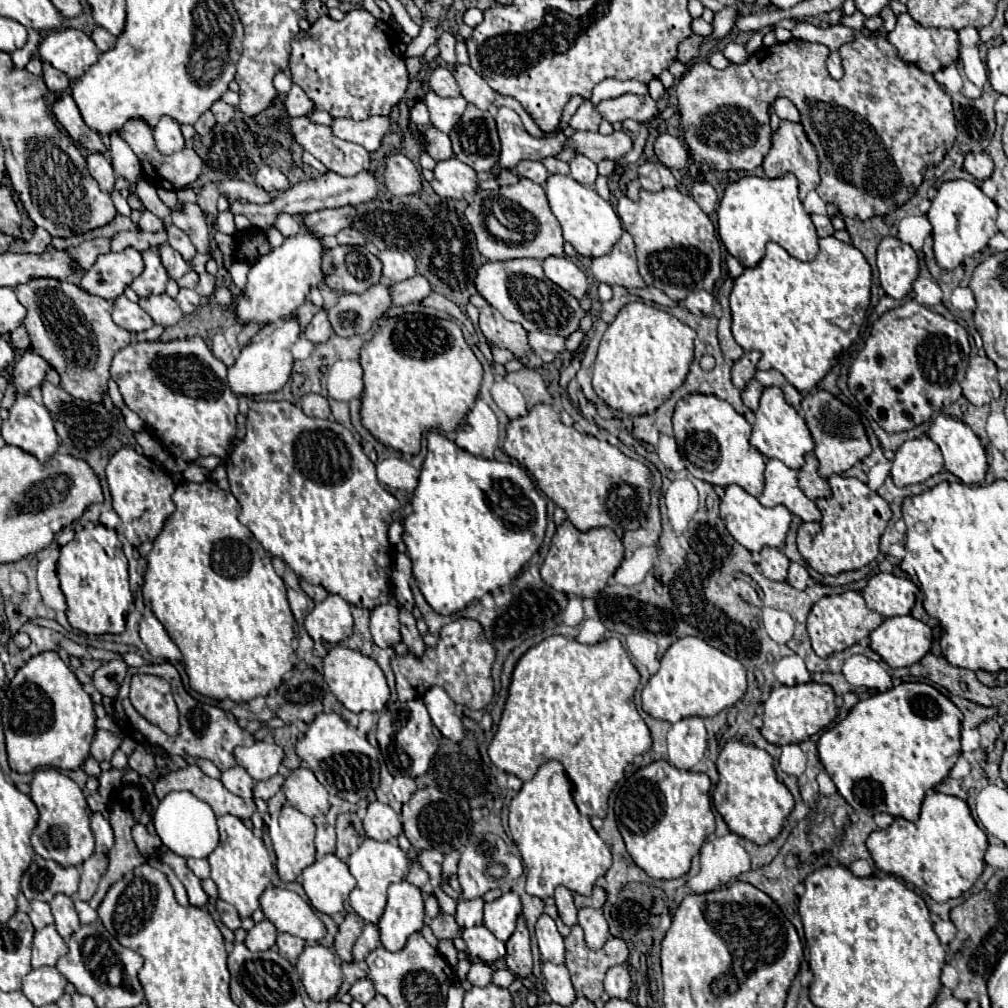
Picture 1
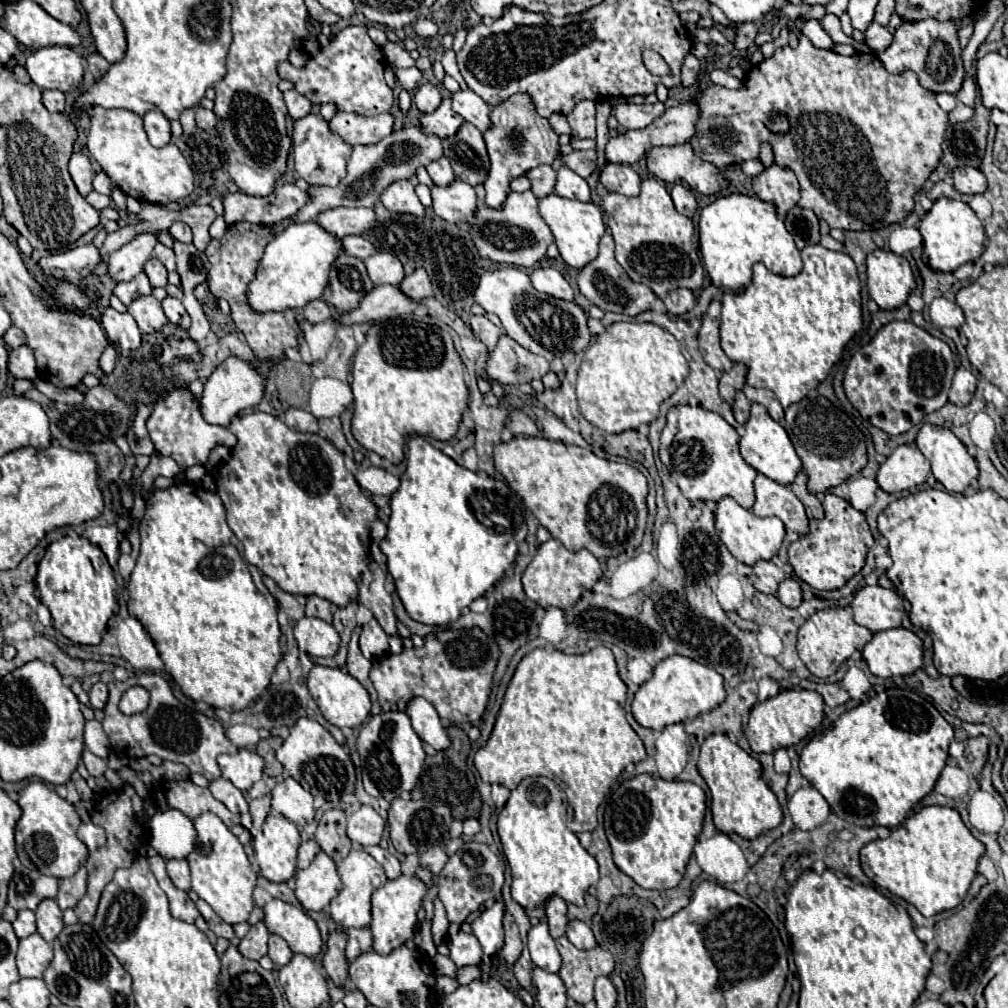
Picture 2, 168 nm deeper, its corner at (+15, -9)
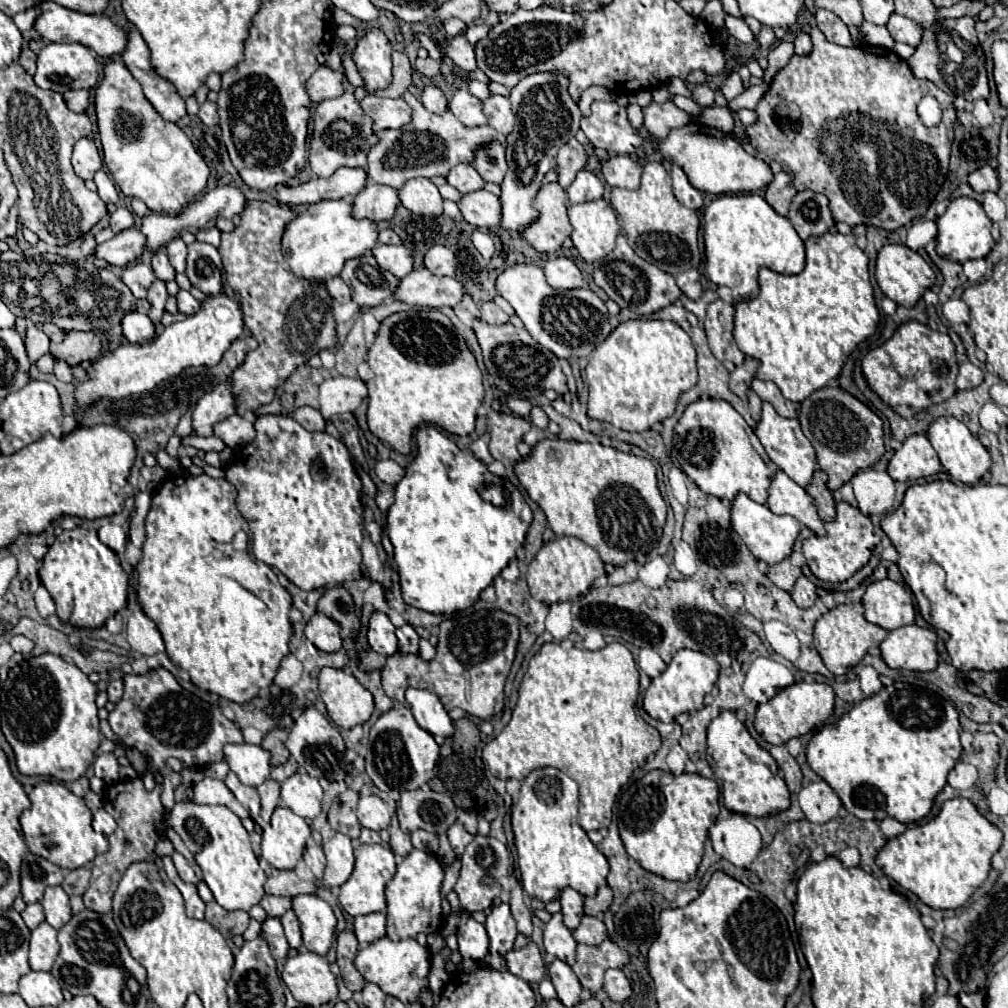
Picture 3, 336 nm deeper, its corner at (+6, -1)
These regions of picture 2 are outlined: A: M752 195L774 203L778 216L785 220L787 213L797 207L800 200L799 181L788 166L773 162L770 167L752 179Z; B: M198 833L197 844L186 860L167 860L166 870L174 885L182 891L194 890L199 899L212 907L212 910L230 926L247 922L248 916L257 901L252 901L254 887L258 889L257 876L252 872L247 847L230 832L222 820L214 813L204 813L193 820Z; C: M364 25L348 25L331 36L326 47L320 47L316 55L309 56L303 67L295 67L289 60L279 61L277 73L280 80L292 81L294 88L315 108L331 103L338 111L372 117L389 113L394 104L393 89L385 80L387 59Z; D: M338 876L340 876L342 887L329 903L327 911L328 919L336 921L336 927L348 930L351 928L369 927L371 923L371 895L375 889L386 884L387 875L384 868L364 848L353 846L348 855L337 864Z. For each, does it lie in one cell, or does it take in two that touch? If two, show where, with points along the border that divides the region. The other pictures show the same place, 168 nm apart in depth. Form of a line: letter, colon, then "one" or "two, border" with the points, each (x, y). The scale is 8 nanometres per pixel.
A: one
B: two, border (186, 860), (190, 872), (191, 888)
C: one
D: one

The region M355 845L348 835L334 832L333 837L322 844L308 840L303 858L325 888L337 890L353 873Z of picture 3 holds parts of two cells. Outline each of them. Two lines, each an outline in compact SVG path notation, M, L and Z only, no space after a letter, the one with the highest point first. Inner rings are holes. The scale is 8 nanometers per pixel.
M334 832L331 839L322 843L326 866L320 882L325 888L337 890L349 879L355 864L355 845L348 835L339 832Z
M312 839L308 840L303 858L307 867L309 867L313 875L317 877L316 879L322 879L326 866L326 857L322 844L318 844Z

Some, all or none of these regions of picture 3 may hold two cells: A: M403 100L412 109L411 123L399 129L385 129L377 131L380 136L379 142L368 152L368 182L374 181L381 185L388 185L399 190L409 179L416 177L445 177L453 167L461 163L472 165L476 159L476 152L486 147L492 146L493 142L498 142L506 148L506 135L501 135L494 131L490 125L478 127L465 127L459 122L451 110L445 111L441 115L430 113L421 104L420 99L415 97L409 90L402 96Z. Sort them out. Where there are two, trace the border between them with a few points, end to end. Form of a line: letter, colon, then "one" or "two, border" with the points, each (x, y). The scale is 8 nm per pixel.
A: one

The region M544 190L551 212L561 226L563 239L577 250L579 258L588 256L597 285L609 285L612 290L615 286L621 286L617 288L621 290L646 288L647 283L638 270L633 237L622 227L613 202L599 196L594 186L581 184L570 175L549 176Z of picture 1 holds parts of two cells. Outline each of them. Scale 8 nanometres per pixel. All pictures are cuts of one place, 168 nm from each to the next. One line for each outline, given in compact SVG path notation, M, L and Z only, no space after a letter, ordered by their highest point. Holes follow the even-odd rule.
M570 175L549 176L544 190L551 212L561 226L563 239L577 250L579 258L588 256L587 260L591 261L610 252L624 229L613 202L599 196L594 186L581 184Z
M625 229L610 252L592 258L589 264L595 280L599 282L597 285L609 285L612 290L616 289L615 286L621 286L617 288L621 290L647 286L638 270L633 237Z

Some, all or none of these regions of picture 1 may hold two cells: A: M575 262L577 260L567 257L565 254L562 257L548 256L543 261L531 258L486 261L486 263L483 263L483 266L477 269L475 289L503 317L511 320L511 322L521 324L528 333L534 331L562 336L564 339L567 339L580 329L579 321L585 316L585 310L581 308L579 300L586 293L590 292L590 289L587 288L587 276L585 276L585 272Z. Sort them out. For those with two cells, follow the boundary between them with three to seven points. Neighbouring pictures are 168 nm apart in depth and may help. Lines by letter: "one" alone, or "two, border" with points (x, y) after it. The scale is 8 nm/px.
A: two, border (542, 261), (543, 272), (578, 300)

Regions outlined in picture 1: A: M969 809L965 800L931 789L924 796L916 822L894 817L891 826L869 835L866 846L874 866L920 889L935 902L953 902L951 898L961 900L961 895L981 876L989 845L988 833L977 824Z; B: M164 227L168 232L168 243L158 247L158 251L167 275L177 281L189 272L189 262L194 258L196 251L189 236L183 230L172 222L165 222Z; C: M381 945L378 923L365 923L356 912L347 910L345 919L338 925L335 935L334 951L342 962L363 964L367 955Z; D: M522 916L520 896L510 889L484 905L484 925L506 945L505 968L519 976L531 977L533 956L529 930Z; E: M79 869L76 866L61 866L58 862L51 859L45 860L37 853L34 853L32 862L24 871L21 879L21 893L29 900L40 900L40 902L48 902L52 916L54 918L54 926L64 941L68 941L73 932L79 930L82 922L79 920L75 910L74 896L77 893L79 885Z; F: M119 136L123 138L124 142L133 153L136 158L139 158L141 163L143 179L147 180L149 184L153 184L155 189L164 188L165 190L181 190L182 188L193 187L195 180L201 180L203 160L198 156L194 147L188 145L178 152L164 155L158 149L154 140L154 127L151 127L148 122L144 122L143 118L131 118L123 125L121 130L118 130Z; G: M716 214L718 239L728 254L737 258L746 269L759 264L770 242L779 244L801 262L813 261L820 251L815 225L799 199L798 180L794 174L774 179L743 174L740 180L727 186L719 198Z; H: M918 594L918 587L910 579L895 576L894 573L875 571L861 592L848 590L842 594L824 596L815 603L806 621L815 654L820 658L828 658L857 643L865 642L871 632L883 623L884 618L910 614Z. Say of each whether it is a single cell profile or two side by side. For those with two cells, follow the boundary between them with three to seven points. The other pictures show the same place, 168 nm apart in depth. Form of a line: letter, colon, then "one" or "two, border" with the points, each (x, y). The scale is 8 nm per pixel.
A: one
B: two, border (167, 243), (178, 253), (188, 263)
C: two, border (366, 923), (351, 948), (354, 960)
D: two, border (521, 915), (516, 920), (515, 929), (506, 940), (506, 943)
E: two, border (72, 898), (60, 892), (50, 902)
F: one
G: one
H: two, border (862, 591), (861, 595), (866, 605), (883, 618)

